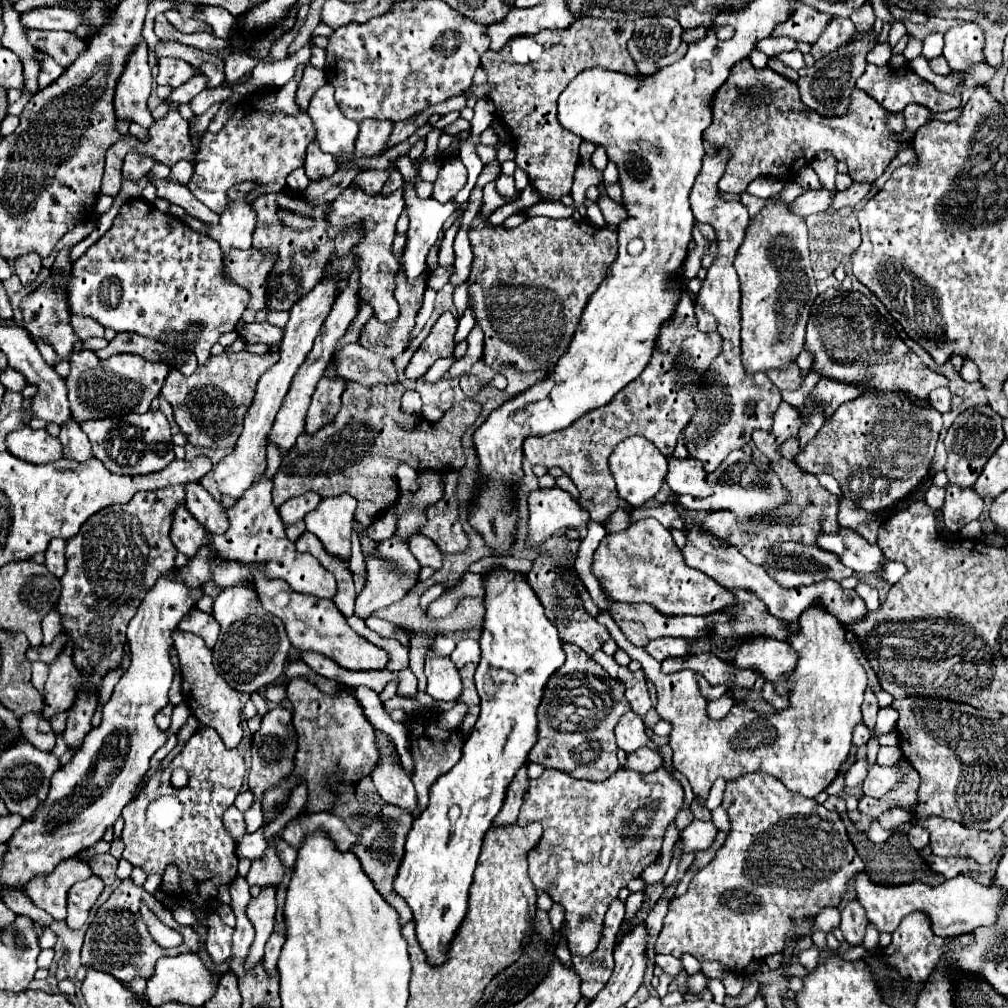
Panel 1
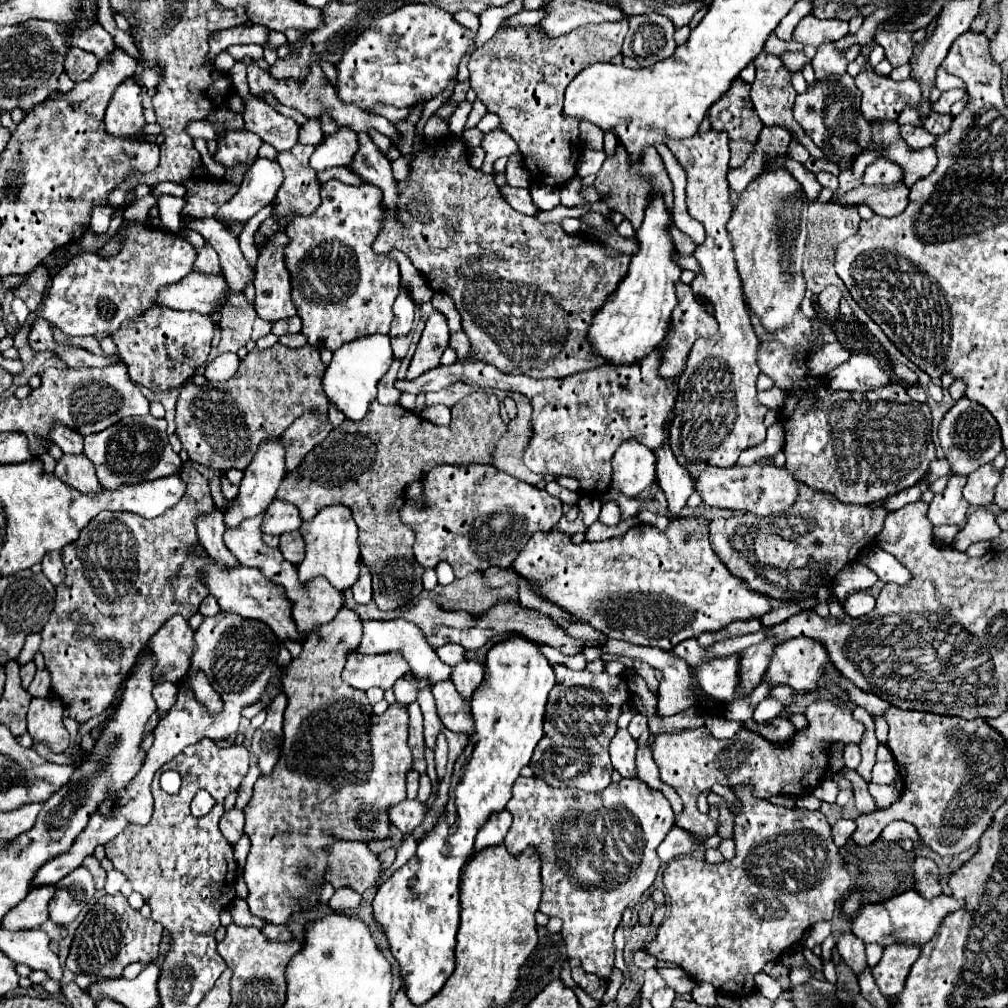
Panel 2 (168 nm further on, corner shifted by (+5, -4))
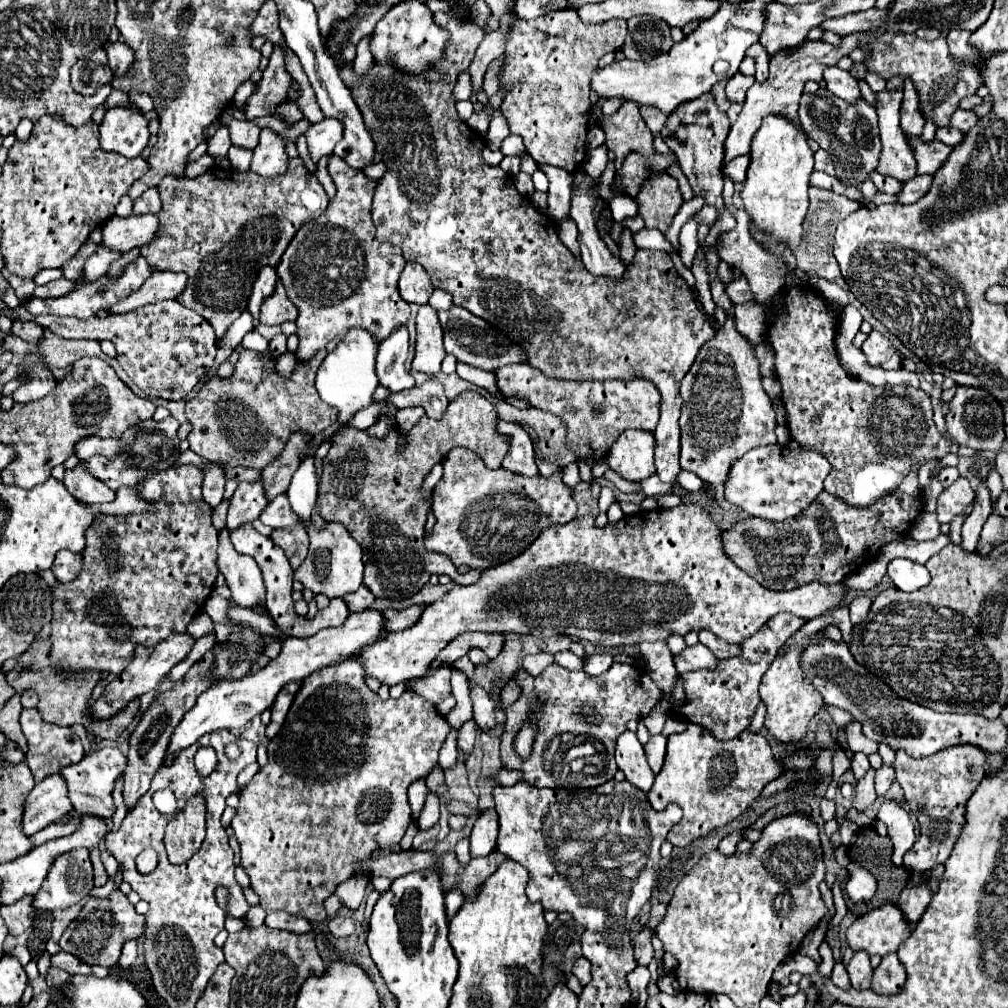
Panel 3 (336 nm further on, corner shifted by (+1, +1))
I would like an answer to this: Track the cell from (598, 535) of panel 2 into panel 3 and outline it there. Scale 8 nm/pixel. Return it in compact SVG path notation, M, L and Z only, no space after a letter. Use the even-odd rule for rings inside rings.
M603 486L601 492L599 492L599 508L601 508L601 512L607 512L607 508L609 508L613 502L615 502L613 490L611 490L609 486Z

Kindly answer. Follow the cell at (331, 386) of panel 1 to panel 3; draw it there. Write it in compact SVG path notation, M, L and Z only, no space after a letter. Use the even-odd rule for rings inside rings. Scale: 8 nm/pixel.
M293 434L285 446L285 450L263 470L263 488L267 488L267 502L271 502L275 496L287 492L291 476L299 468L299 454L307 446L311 438L307 434Z

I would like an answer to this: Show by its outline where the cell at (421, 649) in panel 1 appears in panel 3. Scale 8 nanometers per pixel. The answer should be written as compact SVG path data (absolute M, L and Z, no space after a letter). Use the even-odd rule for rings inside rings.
M435 766L431 770L431 774L425 778L425 784L427 784L429 792L435 792L435 796L439 796L439 798L443 798L447 794L447 786L443 780L443 768L441 766Z

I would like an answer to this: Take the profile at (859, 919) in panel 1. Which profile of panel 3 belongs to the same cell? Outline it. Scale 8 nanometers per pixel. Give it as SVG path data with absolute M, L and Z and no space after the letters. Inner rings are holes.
M855 952L849 966L847 966L849 978L851 978L851 986L857 990L865 990L871 986L871 976L873 976L873 968L869 964L869 956L865 952Z

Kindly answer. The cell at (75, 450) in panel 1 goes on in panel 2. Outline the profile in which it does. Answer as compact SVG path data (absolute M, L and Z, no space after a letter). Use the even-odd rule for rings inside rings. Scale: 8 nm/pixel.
M63 455L57 461L55 475L63 479L67 485L83 491L83 493L97 493L101 491L101 485L95 475L95 465L83 455Z

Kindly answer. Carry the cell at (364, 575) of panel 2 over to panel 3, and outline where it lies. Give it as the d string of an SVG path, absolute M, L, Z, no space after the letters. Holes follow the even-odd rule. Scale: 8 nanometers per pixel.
M361 586L357 592L345 596L345 602L347 602L349 612L363 612L363 610L371 608L369 604L373 604L373 600L375 600L375 596L365 586Z

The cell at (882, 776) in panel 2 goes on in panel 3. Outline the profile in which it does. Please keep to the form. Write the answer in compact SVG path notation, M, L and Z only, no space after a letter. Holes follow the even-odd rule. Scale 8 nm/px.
M883 766L883 768L879 768L877 774L875 774L875 792L877 792L877 796L885 796L887 790L891 788L893 780L895 780L895 770L893 770L893 766Z

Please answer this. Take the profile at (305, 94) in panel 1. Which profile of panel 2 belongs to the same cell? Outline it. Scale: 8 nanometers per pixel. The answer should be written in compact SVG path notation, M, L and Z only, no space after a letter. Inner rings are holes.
M311 117L311 119L307 119L307 123L301 125L301 129L299 129L299 143L319 145L321 141L323 141L321 119L319 119L319 117Z

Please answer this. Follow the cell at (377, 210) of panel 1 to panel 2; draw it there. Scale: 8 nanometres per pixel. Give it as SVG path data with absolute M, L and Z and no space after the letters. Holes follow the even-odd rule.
M331 179L321 185L321 205L313 215L295 217L287 227L291 243L285 249L287 269L291 271L291 295L297 307L297 315L303 321L301 333L317 349L339 349L359 335L387 333L393 319L393 303L399 293L399 267L387 255L377 255L371 243L383 229L383 193L375 185L351 187L339 179Z

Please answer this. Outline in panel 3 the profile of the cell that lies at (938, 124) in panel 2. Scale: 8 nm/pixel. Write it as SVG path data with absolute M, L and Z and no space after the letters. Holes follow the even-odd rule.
M957 110L951 118L951 126L965 132L965 130L971 130L971 126L975 126L975 122L979 120L979 116L975 112L969 112L969 110Z

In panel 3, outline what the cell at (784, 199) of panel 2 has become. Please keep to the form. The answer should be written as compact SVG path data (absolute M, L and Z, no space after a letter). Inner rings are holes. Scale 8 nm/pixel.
M769 114L763 118L761 128L755 132L749 156L751 156L751 164L747 168L747 180L741 192L749 218L755 222L757 228L769 232L777 242L787 244L787 246L799 244L801 234L803 234L803 218L809 208L809 198L807 198L809 176L813 172L813 150L807 144L805 132L799 130L791 120L777 114Z

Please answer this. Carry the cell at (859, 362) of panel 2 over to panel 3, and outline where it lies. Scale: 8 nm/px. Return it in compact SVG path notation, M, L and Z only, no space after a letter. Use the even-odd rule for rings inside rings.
M875 328L869 332L861 350L867 356L867 362L871 366L877 366L883 370L901 370L901 362L903 362L901 352Z

